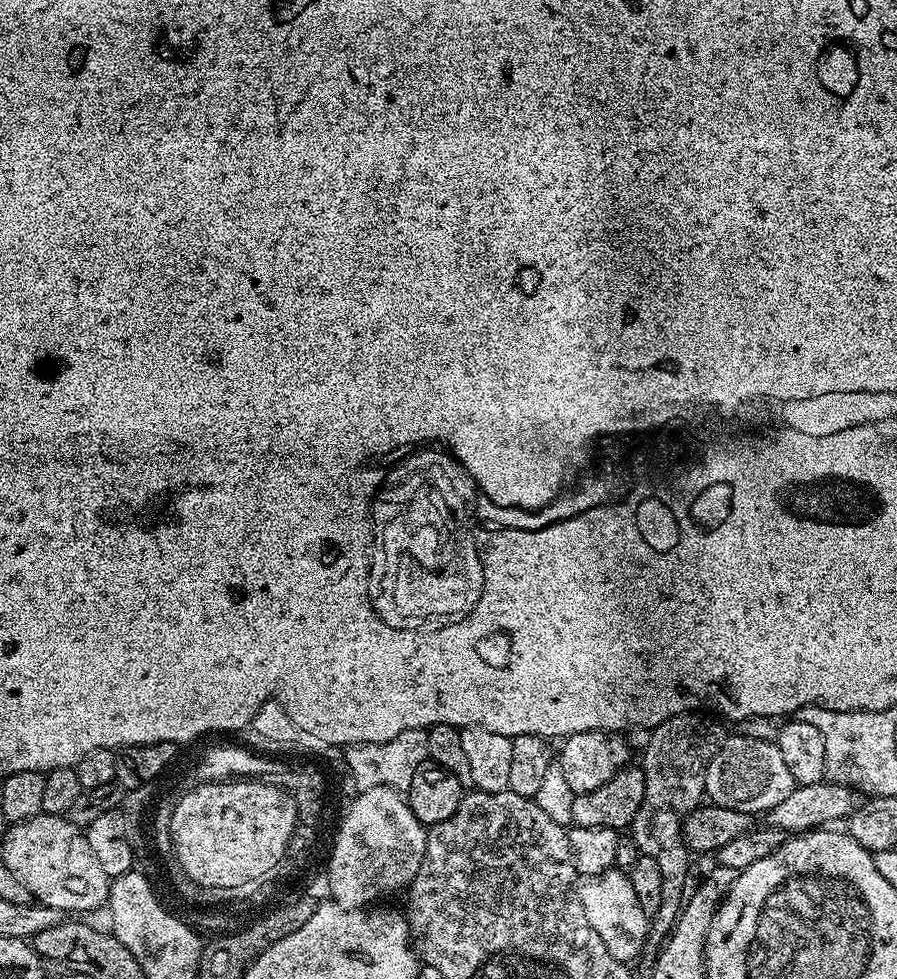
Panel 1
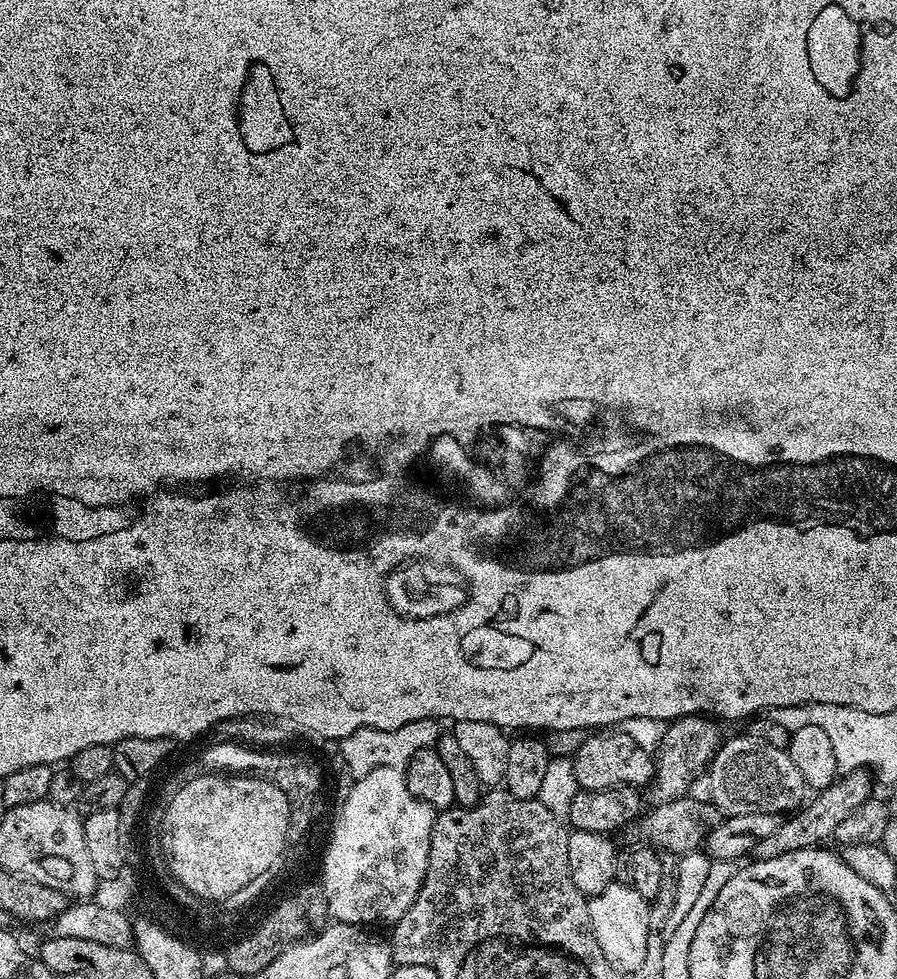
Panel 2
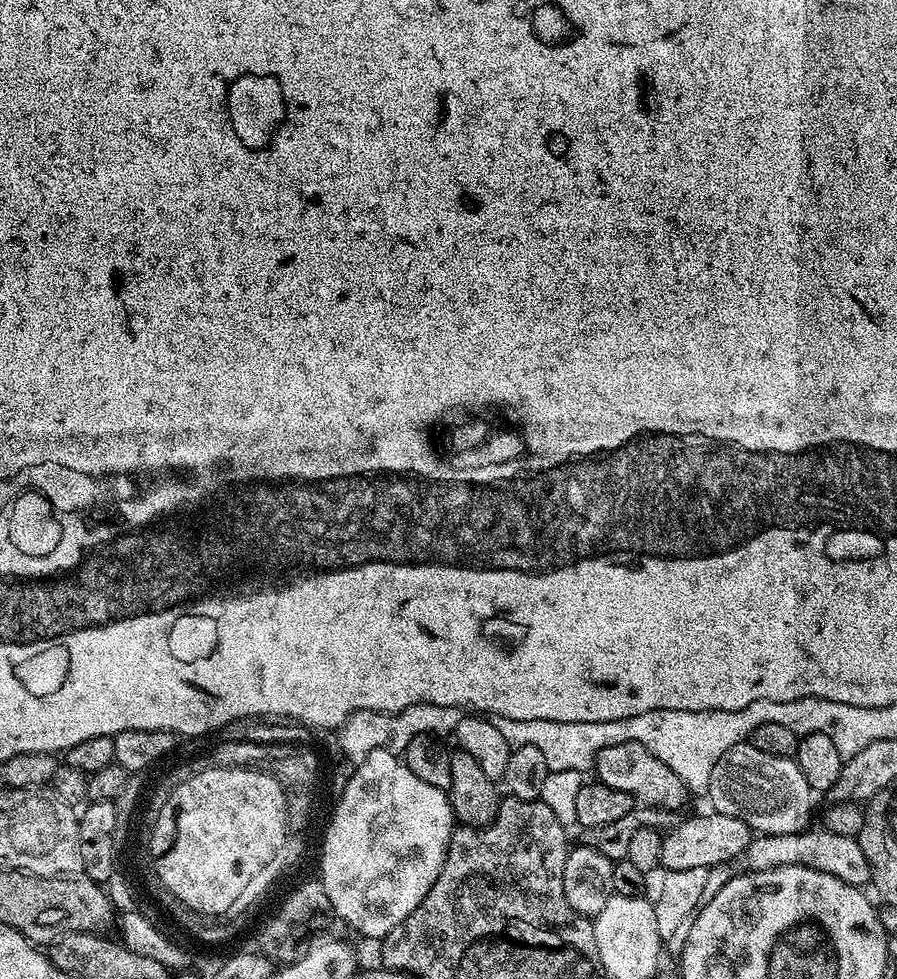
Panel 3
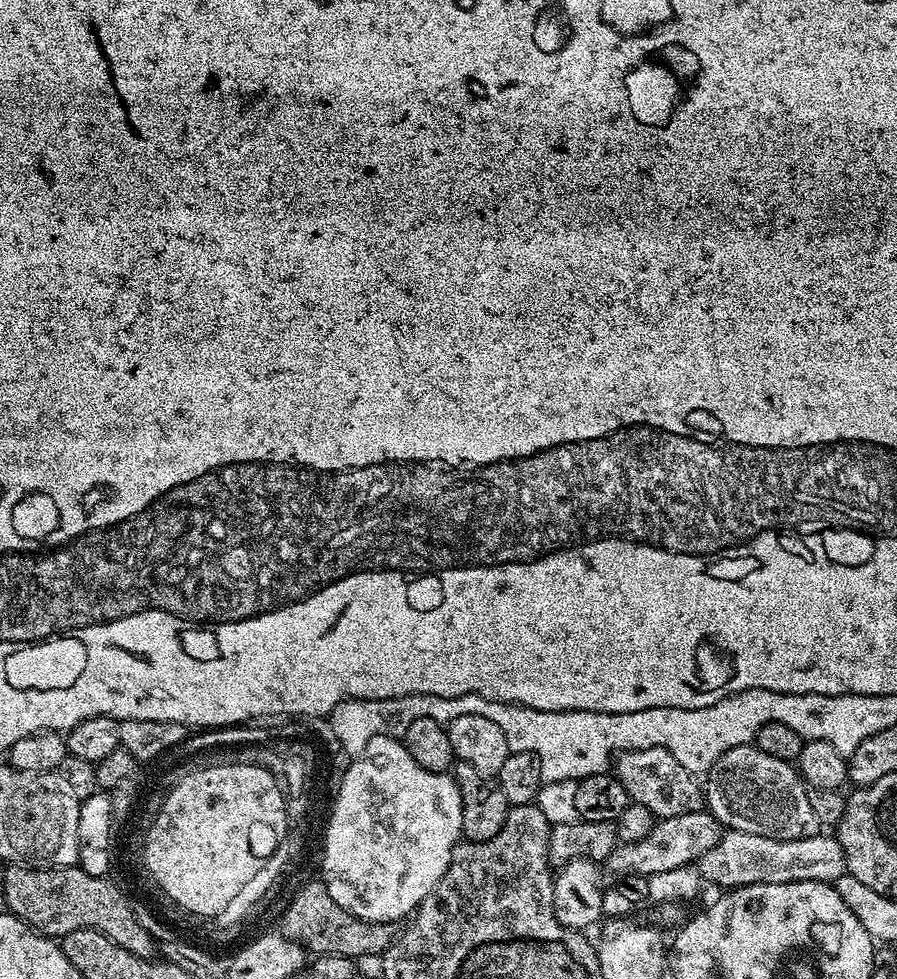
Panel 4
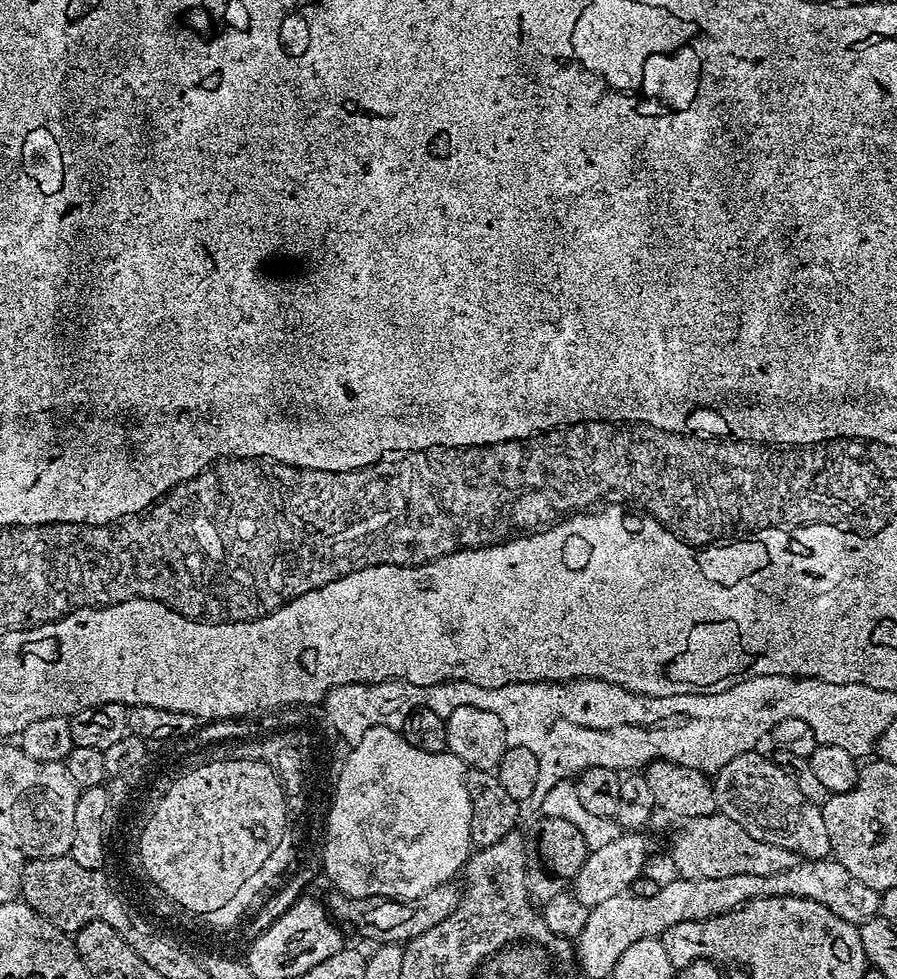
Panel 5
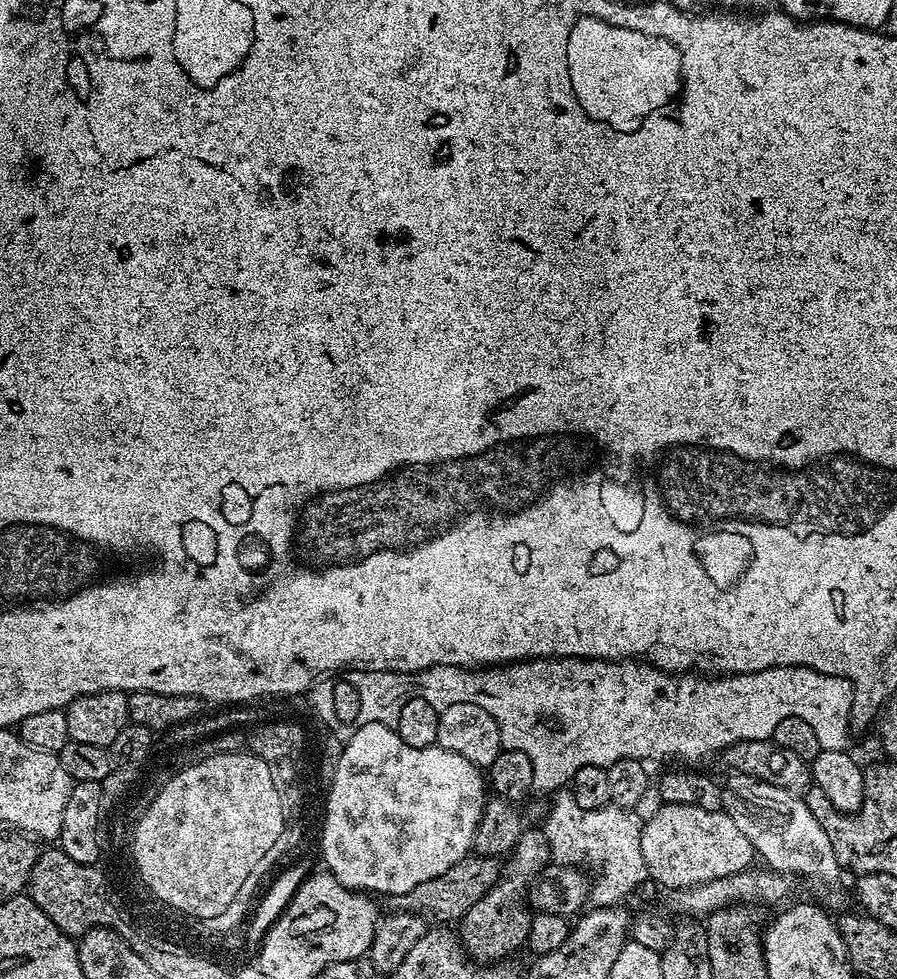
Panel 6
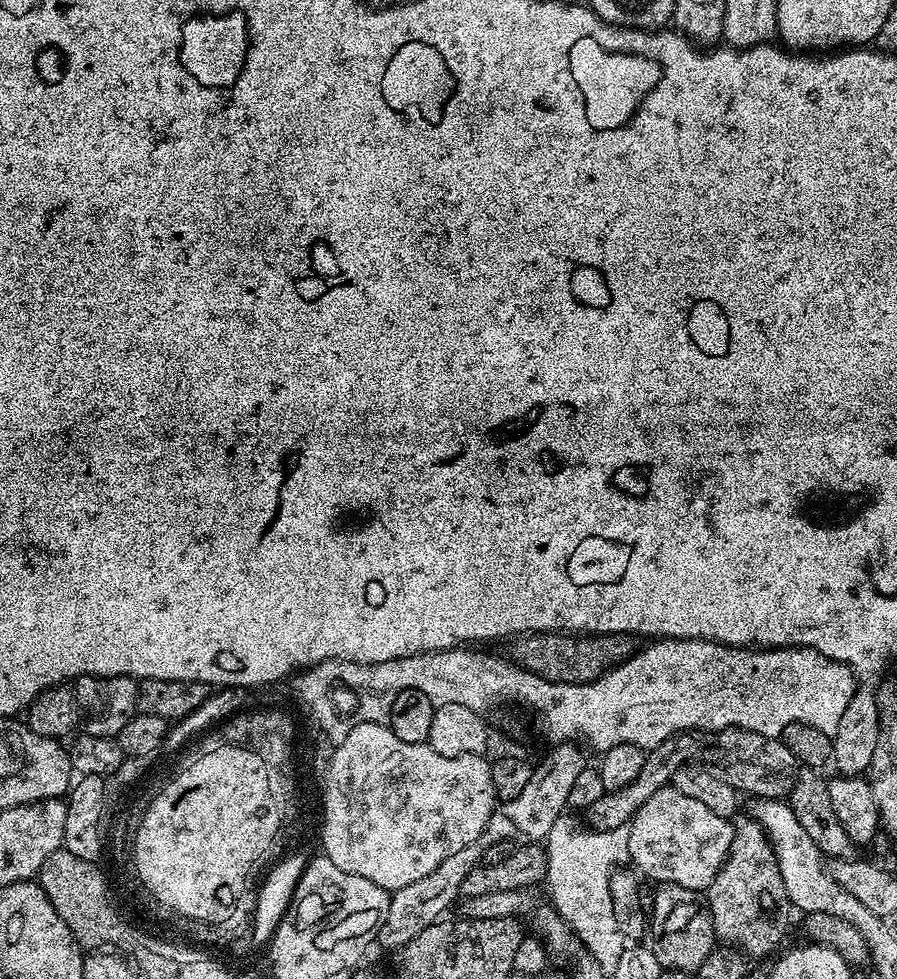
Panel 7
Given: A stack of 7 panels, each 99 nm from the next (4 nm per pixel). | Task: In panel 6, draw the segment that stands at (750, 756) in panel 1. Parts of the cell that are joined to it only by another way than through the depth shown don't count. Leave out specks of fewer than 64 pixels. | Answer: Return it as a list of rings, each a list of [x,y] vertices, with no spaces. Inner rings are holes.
[[[741,772],[732,774],[728,781],[723,781],[720,790],[720,806],[726,815],[734,818],[734,826],[750,838],[753,850],[757,857],[774,872],[780,872],[783,876],[797,878],[801,876],[820,888],[836,888],[840,884],[842,869],[838,858],[834,858],[834,849],[830,846],[830,838],[826,838],[826,830],[818,826],[814,814],[805,806],[803,799],[786,790],[779,789],[772,784],[771,779],[759,780],[753,776],[747,776]]]

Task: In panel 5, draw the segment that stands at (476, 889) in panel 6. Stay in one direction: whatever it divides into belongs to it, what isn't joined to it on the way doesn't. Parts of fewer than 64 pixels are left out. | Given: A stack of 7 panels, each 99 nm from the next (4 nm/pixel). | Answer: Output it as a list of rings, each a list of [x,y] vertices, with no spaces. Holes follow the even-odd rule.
[[[449,882],[434,886],[434,890],[426,890],[413,900],[387,900],[384,896],[371,896],[371,898],[354,898],[343,896],[342,893],[329,891],[326,907],[335,923],[345,933],[357,932],[364,940],[373,940],[373,945],[399,944],[403,945],[409,940],[426,934],[426,930],[434,930],[438,922],[450,918],[450,914],[456,908],[460,900],[460,892],[457,885]]]

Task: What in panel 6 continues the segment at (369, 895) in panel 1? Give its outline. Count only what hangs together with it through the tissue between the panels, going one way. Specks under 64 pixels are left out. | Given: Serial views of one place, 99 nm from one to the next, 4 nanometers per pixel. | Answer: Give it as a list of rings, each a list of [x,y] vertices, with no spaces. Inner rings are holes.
[[[372,724],[372,792],[356,792],[356,814],[342,814],[342,806],[330,806],[328,827],[323,829],[318,848],[324,851],[327,871],[342,886],[365,894],[381,892],[385,898],[401,896],[430,878],[438,878],[463,856],[472,852],[474,830],[486,799],[486,780],[481,769],[439,746],[415,748],[398,738],[395,727]]]

